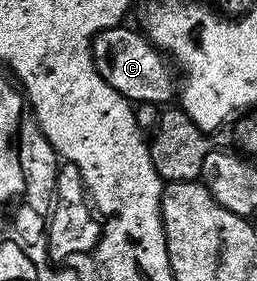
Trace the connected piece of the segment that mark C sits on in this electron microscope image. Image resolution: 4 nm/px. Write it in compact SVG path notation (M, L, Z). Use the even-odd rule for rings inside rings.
M127 24L112 25L92 38L92 58L96 69L127 101L164 107L177 96L178 77L169 58L161 53L139 28L127 29Z

